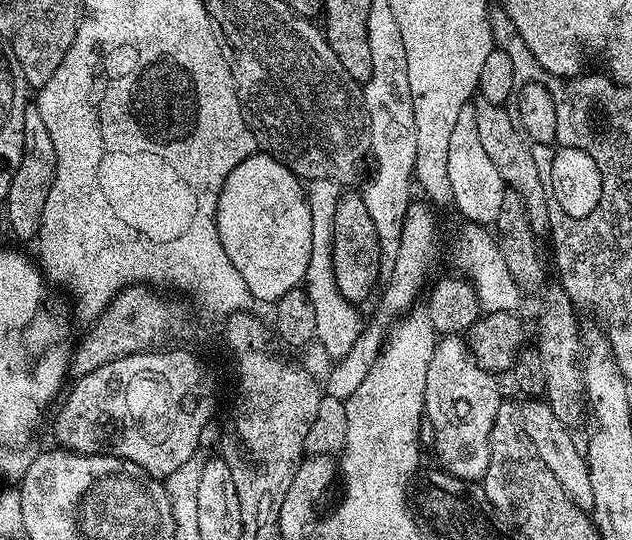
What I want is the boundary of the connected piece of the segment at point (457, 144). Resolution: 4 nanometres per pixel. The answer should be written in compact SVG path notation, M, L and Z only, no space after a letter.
M473 104L463 107L456 118L452 143L448 143L448 175L452 179L453 204L458 205L459 211L466 216L465 220L476 225L493 226L500 215L500 203L504 203L508 186L500 179L500 171L496 171L492 159L488 159L480 143L480 130L476 128Z

